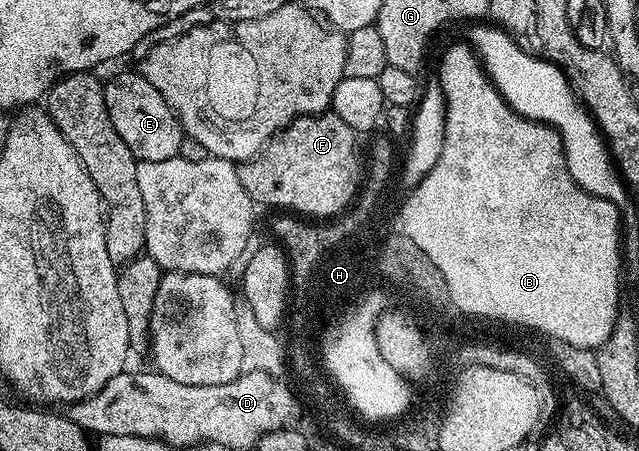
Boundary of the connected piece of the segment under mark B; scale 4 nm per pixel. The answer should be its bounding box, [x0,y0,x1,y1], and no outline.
[406,41,621,349]

